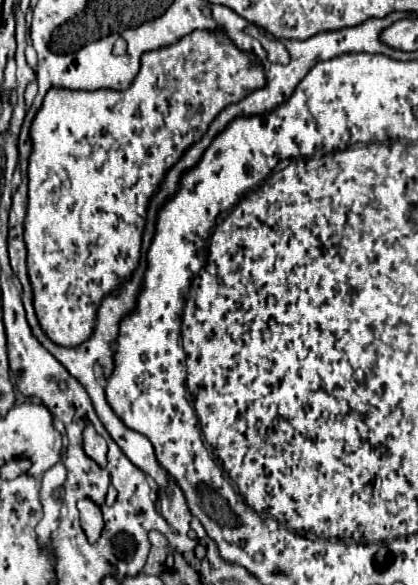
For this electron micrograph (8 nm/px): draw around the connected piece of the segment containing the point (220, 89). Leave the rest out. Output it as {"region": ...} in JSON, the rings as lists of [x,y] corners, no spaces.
{"region":[[[193,31],[179,39],[177,43],[157,49],[157,51],[147,51],[141,57],[141,71],[131,83],[129,89],[125,91],[113,91],[113,89],[99,89],[99,91],[69,91],[69,89],[49,89],[45,95],[45,101],[35,115],[35,121],[31,125],[31,139],[33,139],[33,153],[29,159],[29,205],[27,205],[27,217],[25,217],[25,243],[27,243],[27,267],[29,267],[29,279],[33,285],[33,295],[35,295],[35,313],[37,319],[47,333],[47,337],[65,347],[75,347],[77,343],[83,343],[91,331],[93,331],[93,319],[97,311],[97,303],[103,299],[105,293],[113,291],[121,279],[127,279],[133,269],[139,263],[139,251],[141,251],[141,235],[145,227],[145,211],[147,203],[153,195],[153,189],[157,191],[157,183],[161,183],[161,175],[165,175],[165,169],[169,169],[179,157],[181,151],[185,151],[187,145],[195,143],[205,135],[209,123],[217,117],[217,113],[231,105],[241,101],[247,93],[253,89],[259,89],[265,85],[265,75],[263,67],[255,61],[251,53],[243,53],[223,33],[209,33],[209,31]]]}

